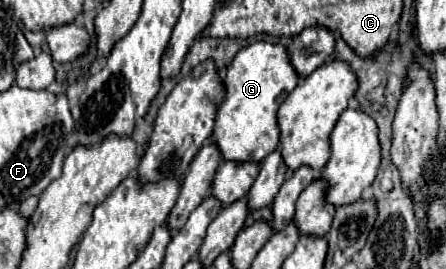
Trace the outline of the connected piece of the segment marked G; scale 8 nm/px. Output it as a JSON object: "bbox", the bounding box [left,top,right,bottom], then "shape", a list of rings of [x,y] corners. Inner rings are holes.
{"bbox":[213,41,299,163],"shape":[[[257,41],[241,49],[231,61],[225,75],[225,101],[217,109],[213,141],[227,161],[261,163],[277,149],[279,125],[277,109],[299,83],[299,75],[291,65],[289,51],[279,41]]]}

